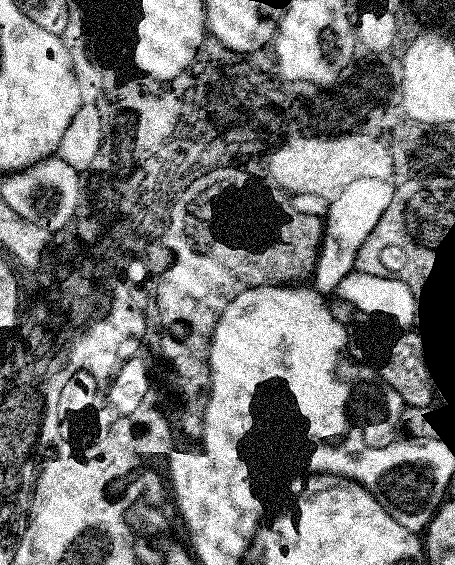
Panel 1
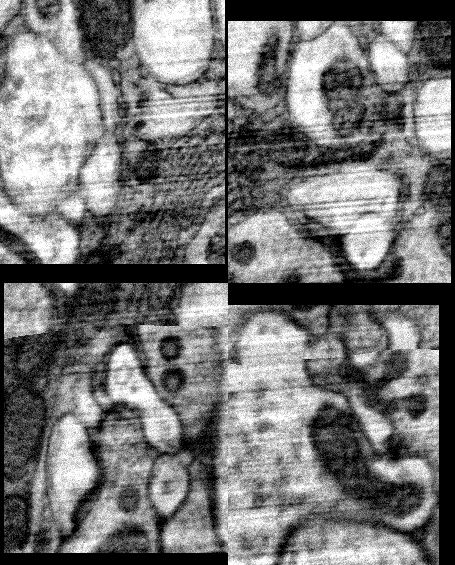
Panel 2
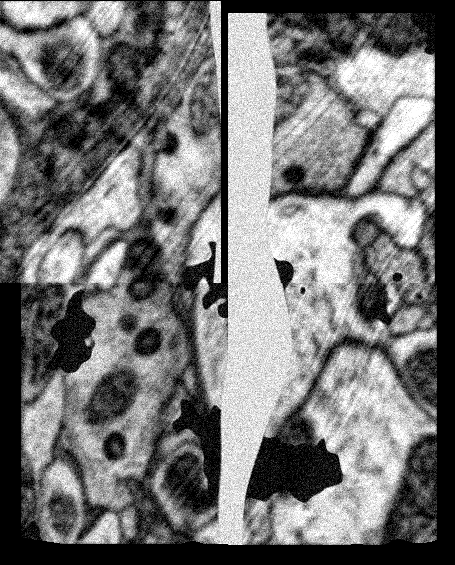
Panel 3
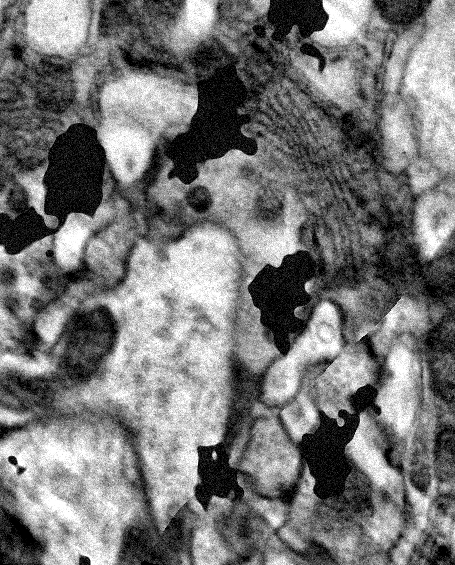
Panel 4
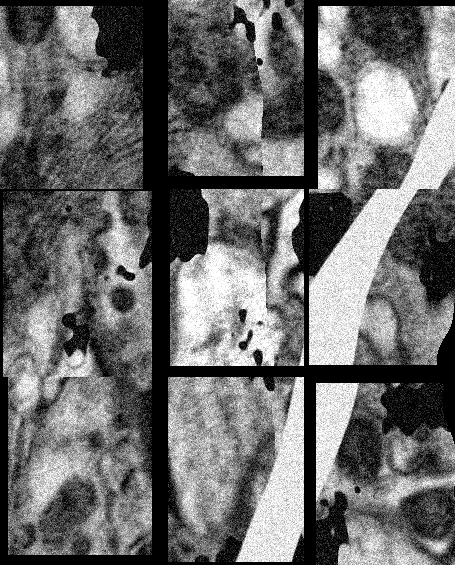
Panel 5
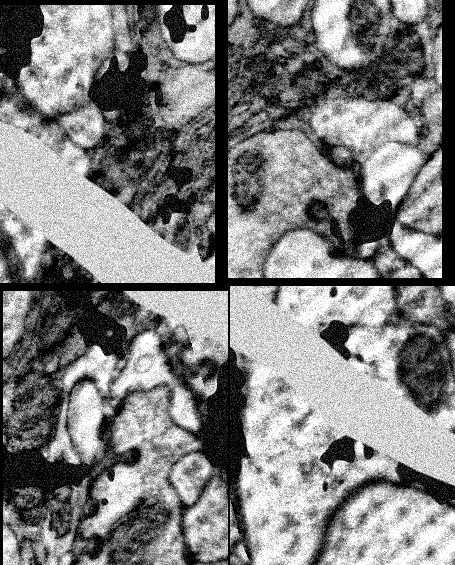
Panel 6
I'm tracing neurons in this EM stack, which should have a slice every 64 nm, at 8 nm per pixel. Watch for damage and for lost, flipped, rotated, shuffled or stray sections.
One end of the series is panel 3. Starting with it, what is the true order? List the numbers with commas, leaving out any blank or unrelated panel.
3, 1, 5, 6, 4, 2

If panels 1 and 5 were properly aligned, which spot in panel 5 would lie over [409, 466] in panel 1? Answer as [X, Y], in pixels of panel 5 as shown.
[437, 491]

